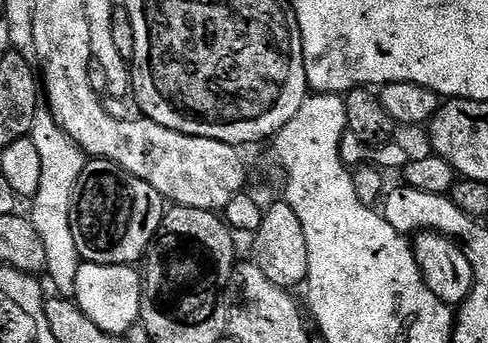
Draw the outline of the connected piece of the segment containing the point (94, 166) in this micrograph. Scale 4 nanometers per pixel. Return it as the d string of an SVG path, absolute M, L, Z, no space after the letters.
M89 158L82 169L82 177L78 177L78 185L74 185L70 205L74 245L78 245L81 260L106 266L139 264L156 238L165 210L166 201L158 189L110 161Z

